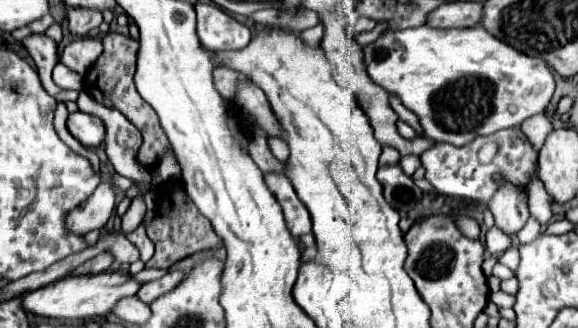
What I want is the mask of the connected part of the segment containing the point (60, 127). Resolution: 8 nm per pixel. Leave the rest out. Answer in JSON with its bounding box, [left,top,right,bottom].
[54,104,98,172]

